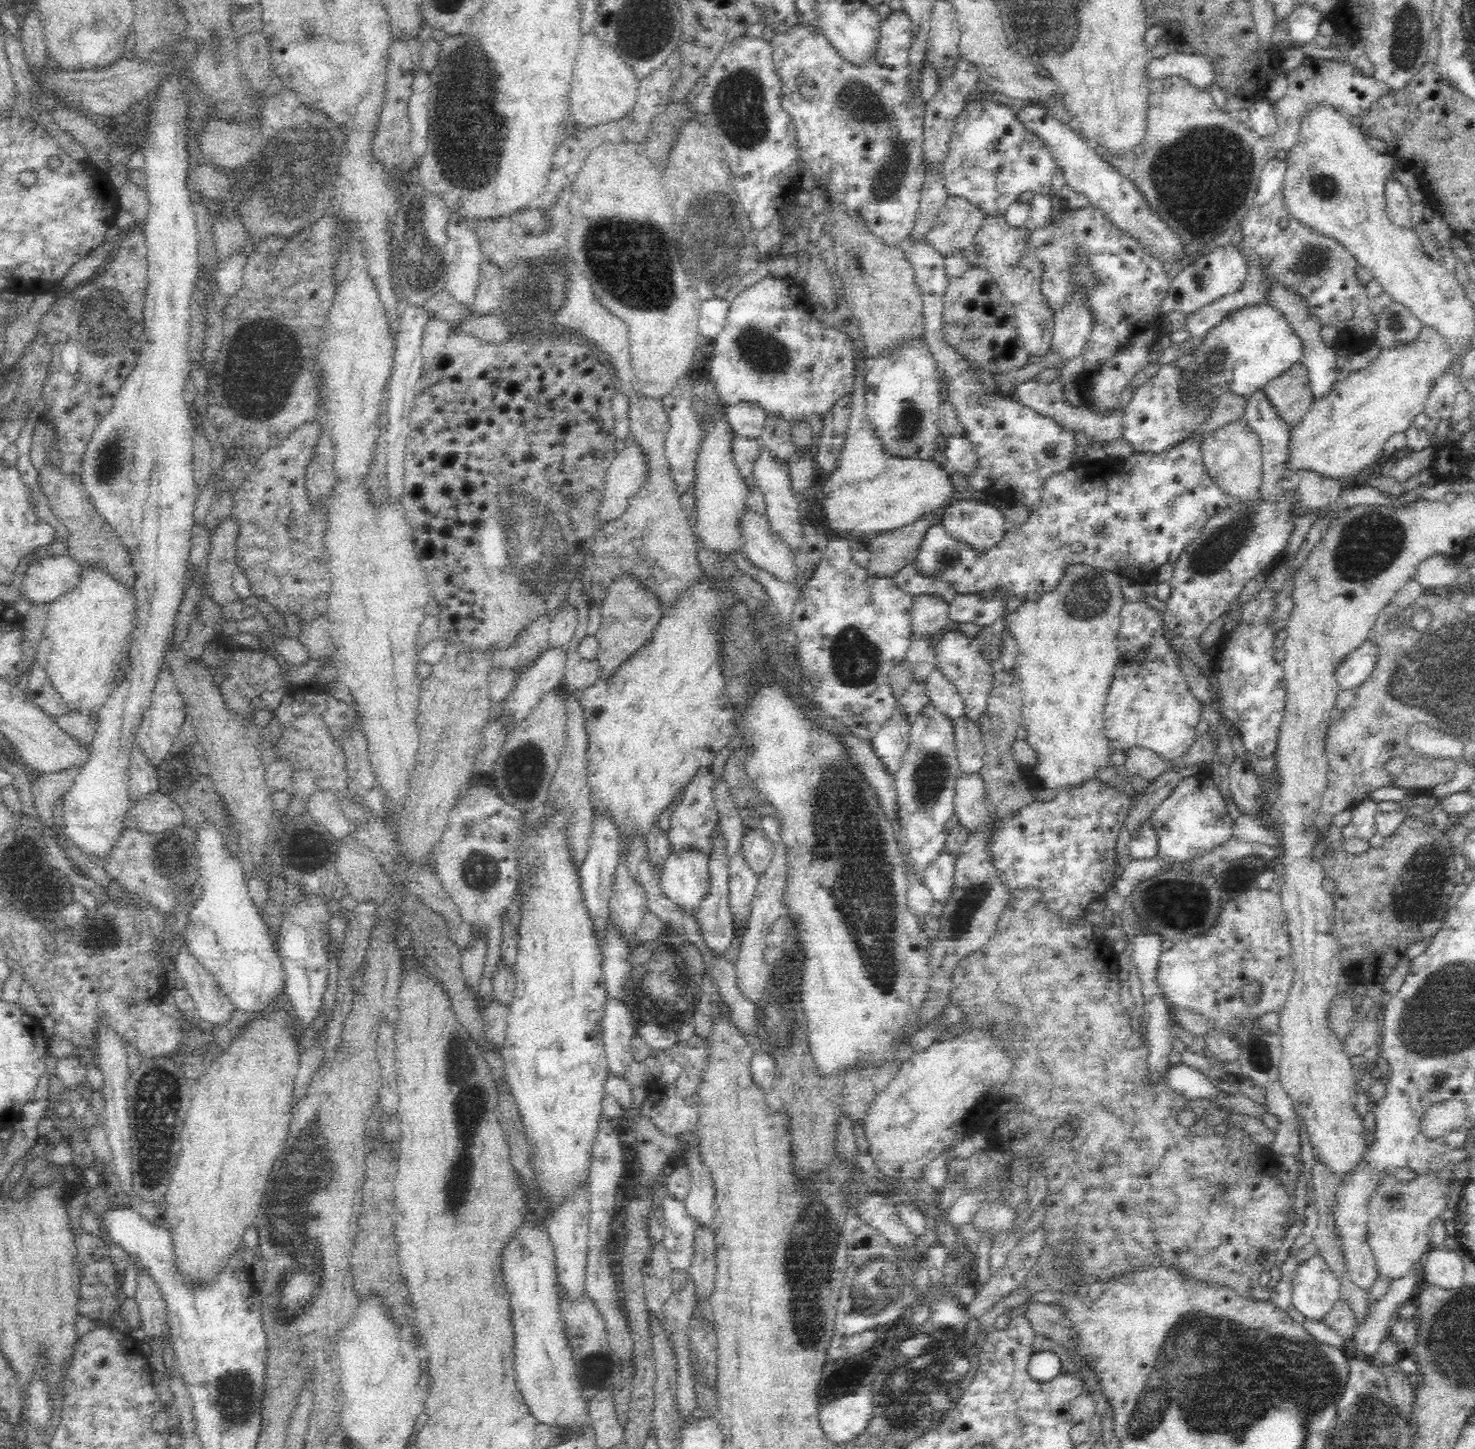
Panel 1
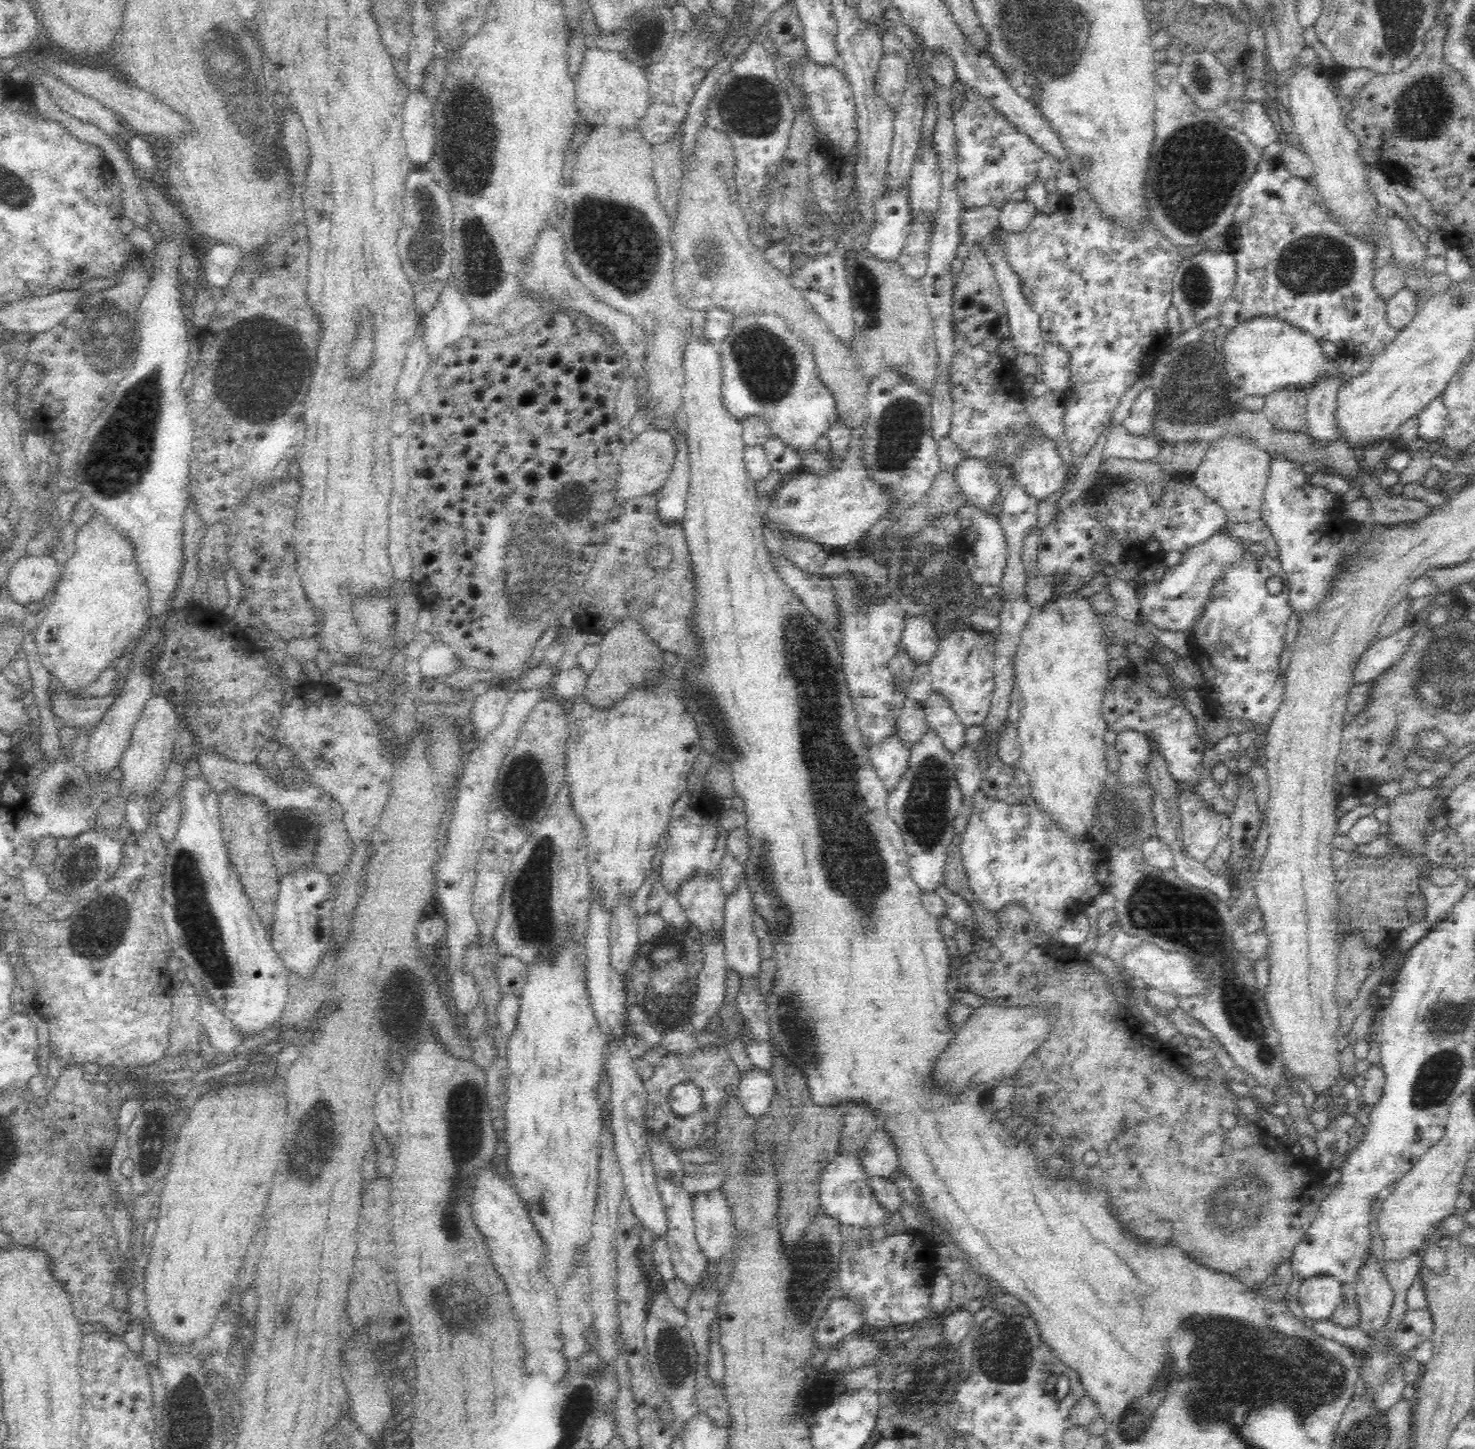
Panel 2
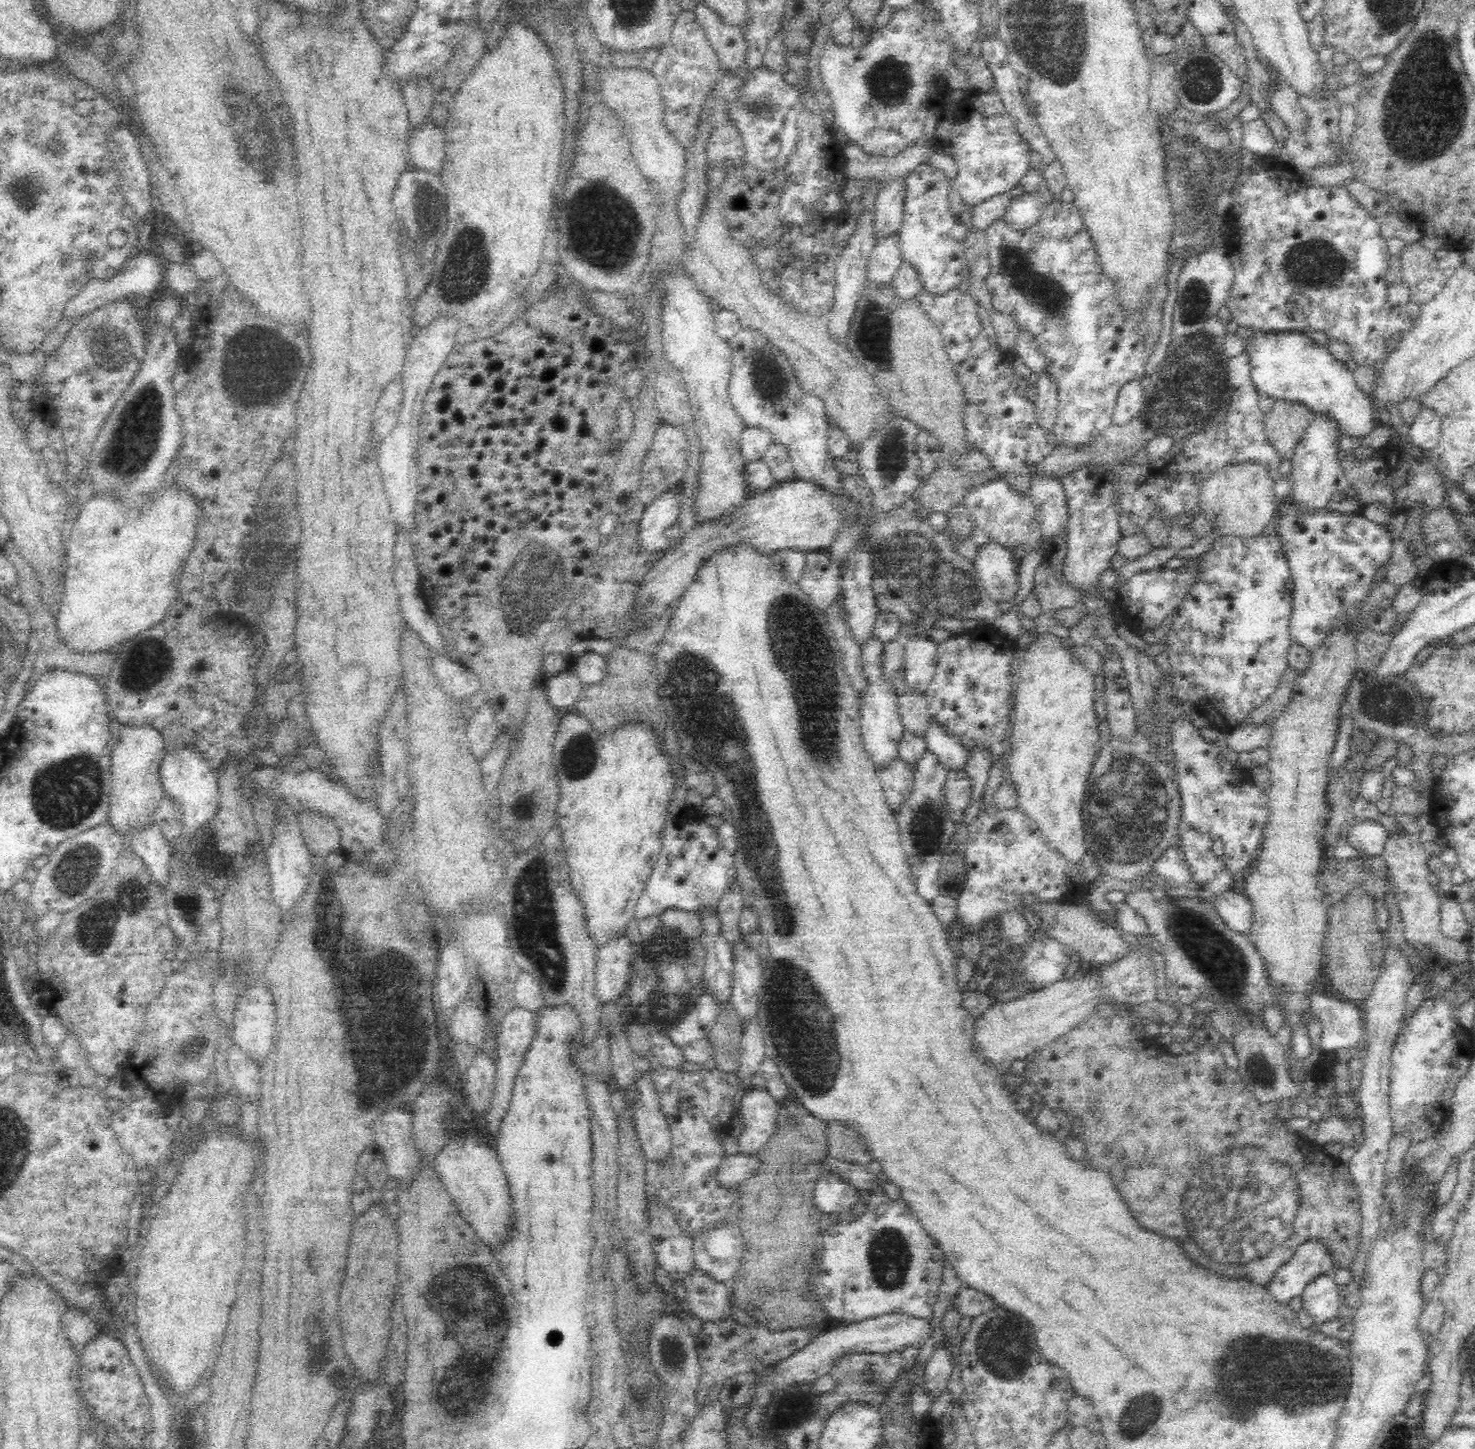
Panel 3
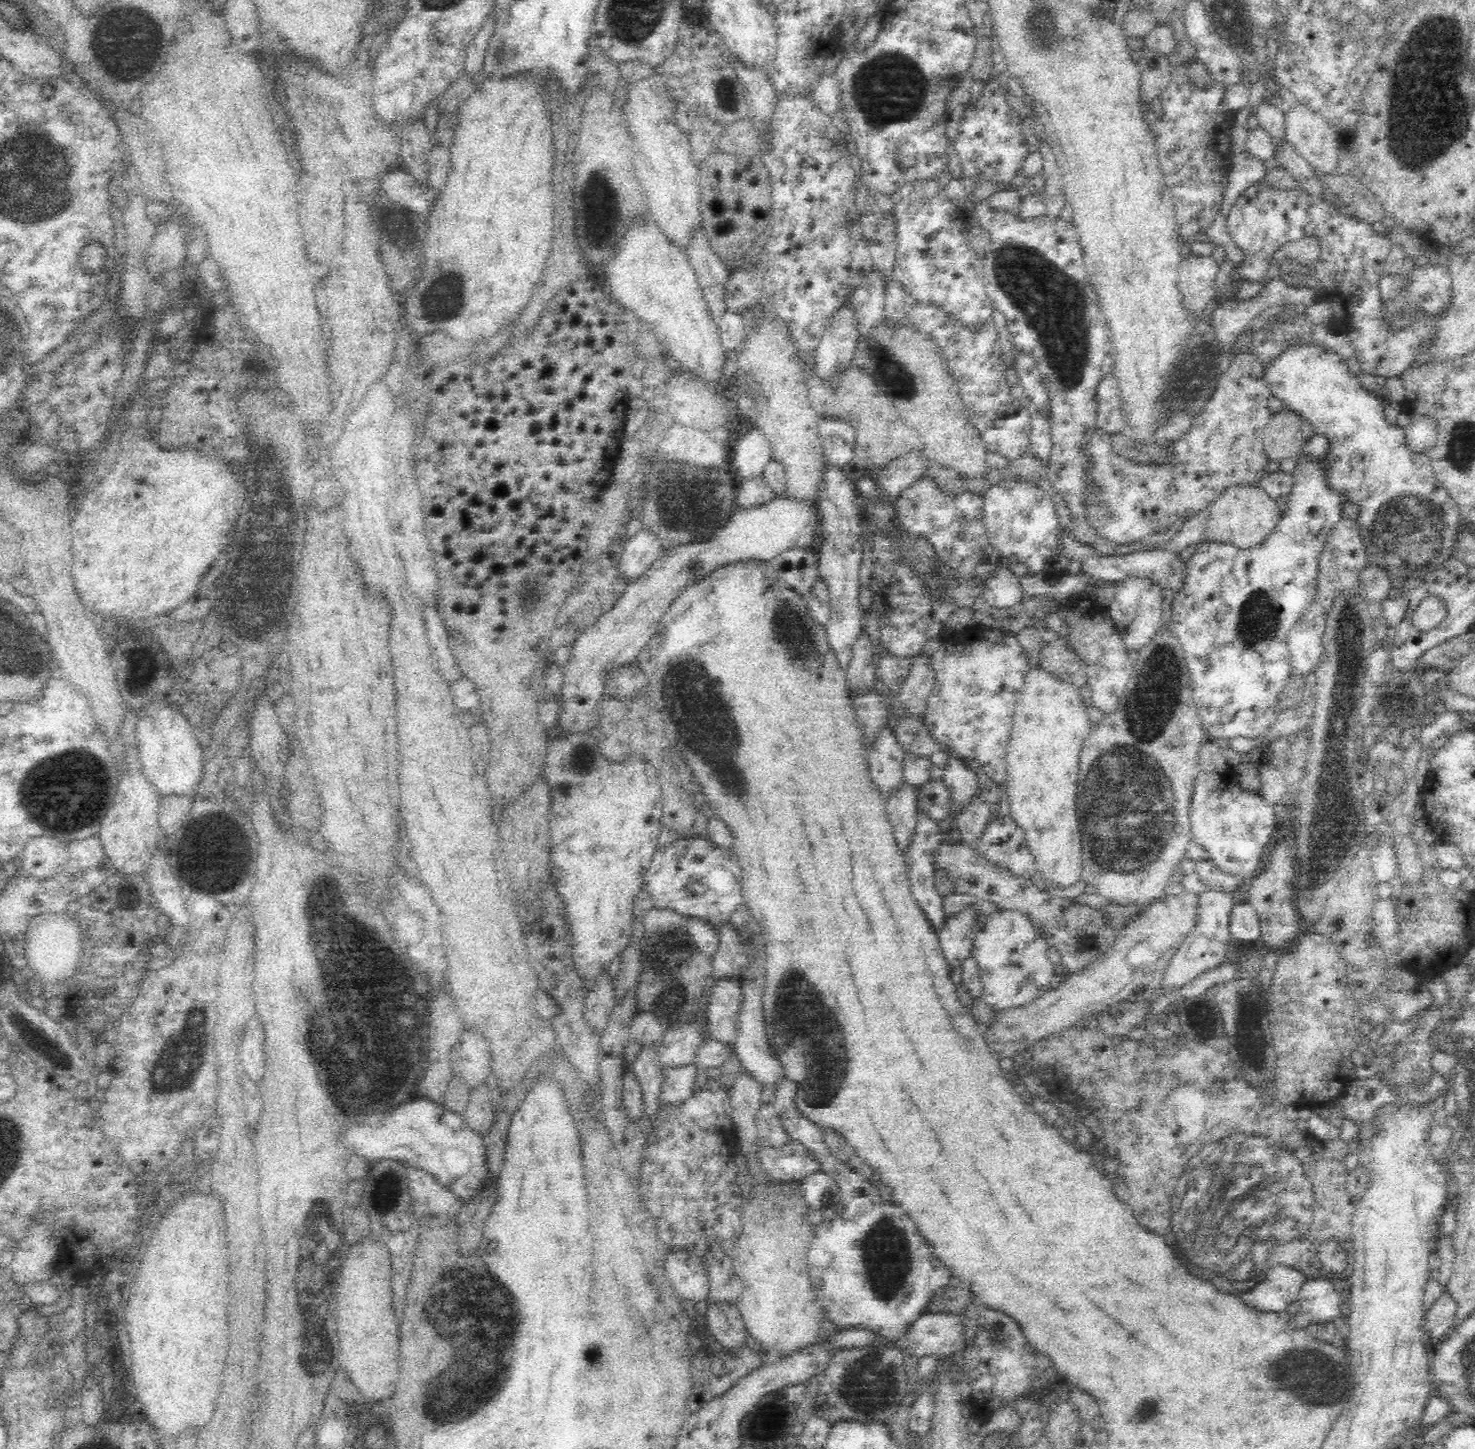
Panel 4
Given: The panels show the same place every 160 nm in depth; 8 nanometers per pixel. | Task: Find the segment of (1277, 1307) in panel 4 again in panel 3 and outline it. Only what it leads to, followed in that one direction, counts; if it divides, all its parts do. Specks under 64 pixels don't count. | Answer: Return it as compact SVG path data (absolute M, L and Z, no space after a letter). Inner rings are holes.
M1307 1242L1291 1259L1280 1264L1263 1286L1274 1303L1288 1305L1292 1298L1303 1293L1313 1278L1324 1273L1333 1274L1331 1266L1324 1245Z

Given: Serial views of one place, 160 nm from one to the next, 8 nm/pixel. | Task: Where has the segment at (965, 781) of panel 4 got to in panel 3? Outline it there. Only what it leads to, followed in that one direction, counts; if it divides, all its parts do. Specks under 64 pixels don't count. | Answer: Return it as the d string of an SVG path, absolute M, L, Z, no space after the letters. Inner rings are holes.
M931 723L928 736L924 740L930 752L936 754L948 773L964 771L969 754L956 739L952 739L938 725Z

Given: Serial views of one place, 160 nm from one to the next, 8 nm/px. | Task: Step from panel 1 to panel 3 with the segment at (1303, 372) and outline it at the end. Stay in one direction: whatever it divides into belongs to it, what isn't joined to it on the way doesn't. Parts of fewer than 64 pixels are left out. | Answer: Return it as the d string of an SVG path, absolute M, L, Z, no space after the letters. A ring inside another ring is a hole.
M1275 400L1270 412L1265 413L1264 436L1281 460L1290 459L1308 425L1310 411L1300 403Z

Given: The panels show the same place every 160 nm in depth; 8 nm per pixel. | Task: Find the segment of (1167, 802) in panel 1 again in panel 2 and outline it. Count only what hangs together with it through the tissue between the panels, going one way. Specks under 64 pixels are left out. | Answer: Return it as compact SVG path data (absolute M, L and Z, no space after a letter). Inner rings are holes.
M1183 791L1179 799L1186 848L1198 862L1207 864L1216 845L1228 835L1228 817L1202 809L1188 791Z

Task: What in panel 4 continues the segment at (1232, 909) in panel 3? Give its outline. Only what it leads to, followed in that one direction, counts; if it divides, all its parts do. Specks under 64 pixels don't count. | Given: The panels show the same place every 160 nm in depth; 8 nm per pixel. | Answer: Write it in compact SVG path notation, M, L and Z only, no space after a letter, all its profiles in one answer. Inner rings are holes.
M1237 899L1237 903L1233 906L1231 922L1232 926L1230 926L1230 929L1233 941L1260 944L1260 921L1256 911L1246 899Z

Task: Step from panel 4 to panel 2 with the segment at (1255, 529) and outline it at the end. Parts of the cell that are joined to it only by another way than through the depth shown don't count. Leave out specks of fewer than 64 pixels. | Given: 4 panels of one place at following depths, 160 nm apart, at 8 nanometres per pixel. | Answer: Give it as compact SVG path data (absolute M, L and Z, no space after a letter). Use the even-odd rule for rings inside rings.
M1244 436L1217 439L1218 446L1208 450L1203 456L1202 464L1194 472L1187 474L1208 501L1220 506L1228 526L1256 522L1264 518L1262 503L1270 484L1273 458L1258 445L1249 444L1246 439L1248 437Z

